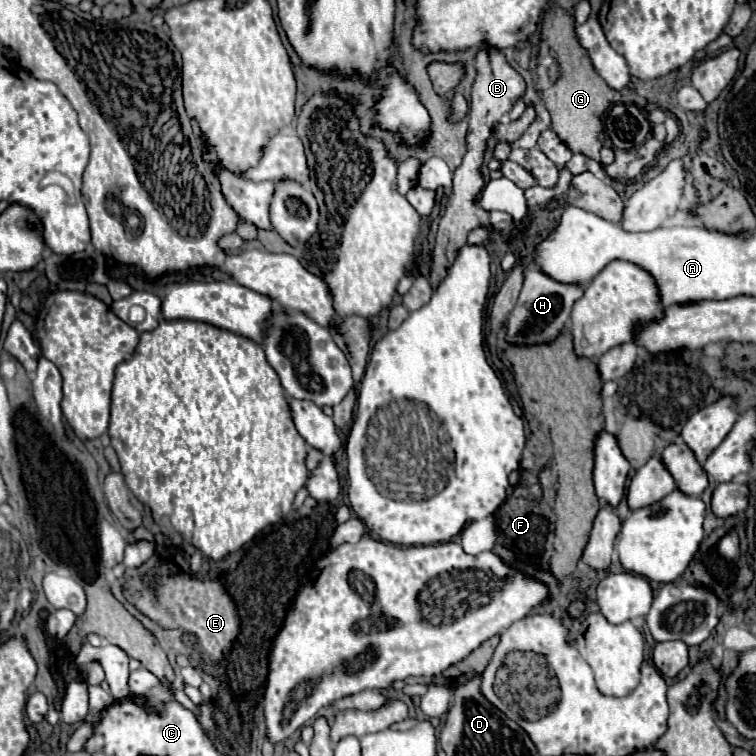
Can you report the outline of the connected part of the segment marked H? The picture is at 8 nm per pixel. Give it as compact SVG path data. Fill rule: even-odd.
M528 268L524 272L524 284L518 296L516 306L512 308L508 320L506 320L506 342L512 346L536 346L536 344L552 344L558 334L568 328L570 310L574 302L582 296L580 286L572 284L560 284L546 274L542 274L538 268Z

